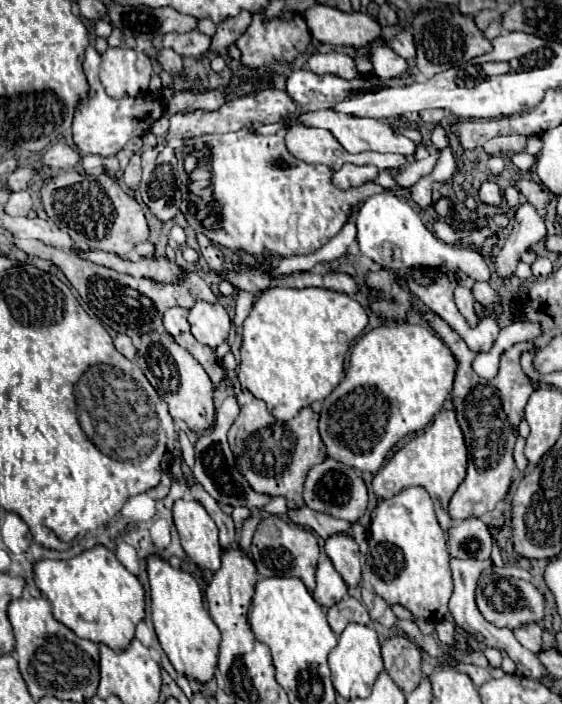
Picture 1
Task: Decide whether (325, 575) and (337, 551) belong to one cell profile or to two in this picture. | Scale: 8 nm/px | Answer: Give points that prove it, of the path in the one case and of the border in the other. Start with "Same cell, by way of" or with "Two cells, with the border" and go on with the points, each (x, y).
Two cells, with the border (322, 550), (325, 552), (325, 555), (328, 555), (338, 574), (342, 576), (344, 582), (351, 589)

